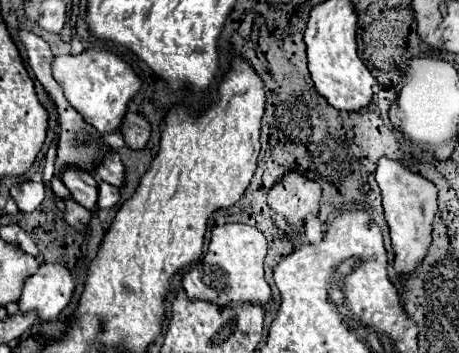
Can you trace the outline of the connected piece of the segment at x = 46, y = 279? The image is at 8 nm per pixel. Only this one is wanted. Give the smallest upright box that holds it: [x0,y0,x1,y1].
[18,263,74,323]

